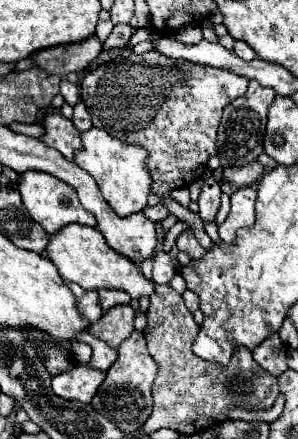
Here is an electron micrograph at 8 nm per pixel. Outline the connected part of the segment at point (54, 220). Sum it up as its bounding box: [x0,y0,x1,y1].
[19,172,97,234]

